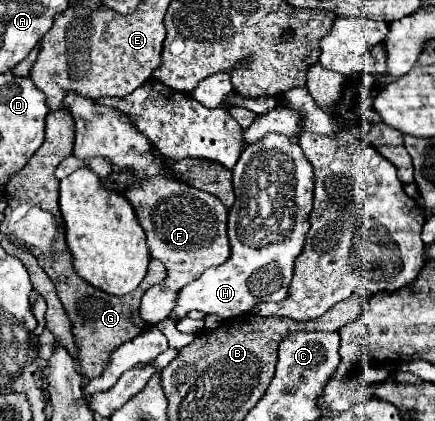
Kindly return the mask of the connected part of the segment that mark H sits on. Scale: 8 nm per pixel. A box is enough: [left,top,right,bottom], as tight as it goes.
[171,132,313,320]

